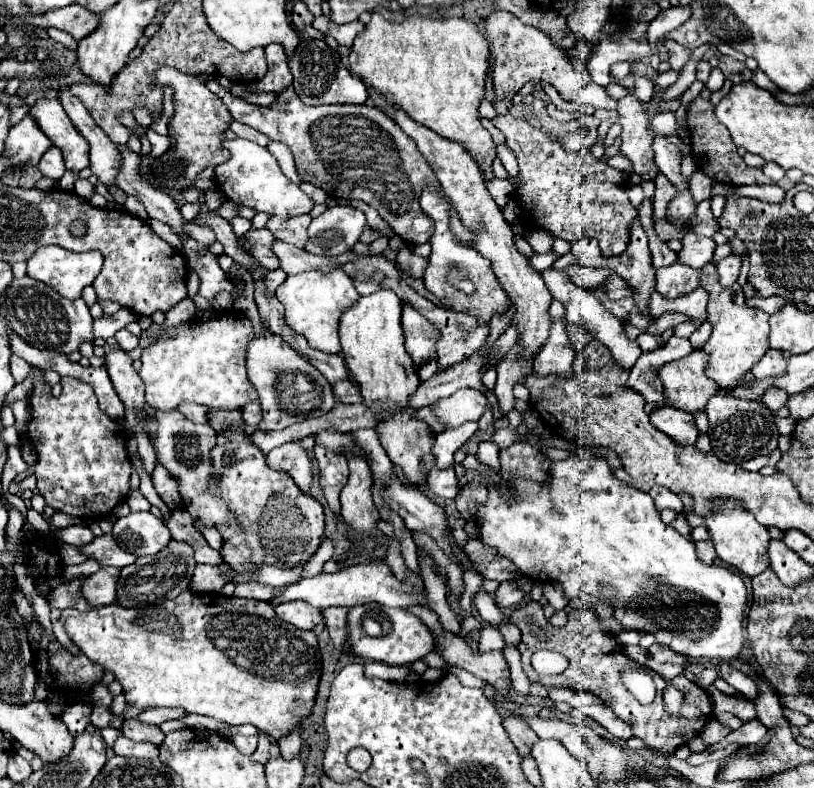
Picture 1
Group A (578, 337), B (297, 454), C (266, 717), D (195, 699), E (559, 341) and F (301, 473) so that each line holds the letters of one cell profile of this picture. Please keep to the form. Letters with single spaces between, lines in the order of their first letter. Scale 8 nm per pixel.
A
B F
C D
E

